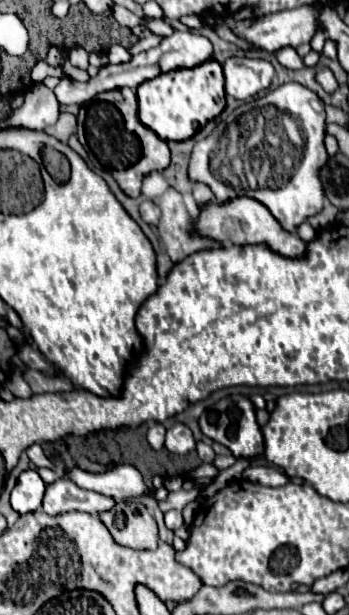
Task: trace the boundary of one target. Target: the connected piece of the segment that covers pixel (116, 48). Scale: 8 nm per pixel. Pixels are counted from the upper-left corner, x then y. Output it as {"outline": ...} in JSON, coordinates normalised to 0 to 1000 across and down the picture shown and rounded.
{"outline":[[[324,73],[307,85],[315,104],[347,104],[367,101],[375,94],[370,85],[347,73]]]}

